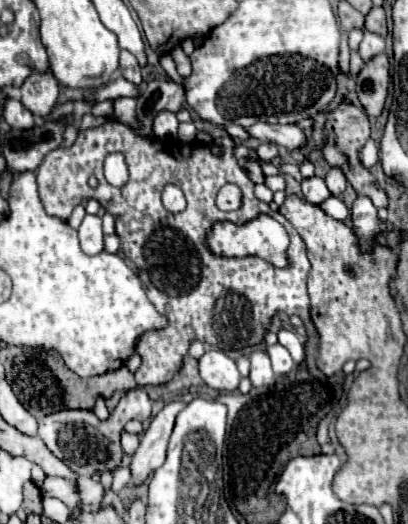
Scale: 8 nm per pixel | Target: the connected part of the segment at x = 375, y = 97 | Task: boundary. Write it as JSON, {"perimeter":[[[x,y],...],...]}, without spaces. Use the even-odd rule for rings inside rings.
{"perimeter":[[[377,54],[371,62],[365,62],[357,74],[357,98],[369,116],[379,116],[389,86],[389,60],[385,54]]]}

